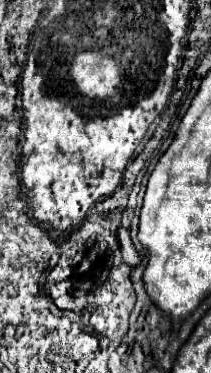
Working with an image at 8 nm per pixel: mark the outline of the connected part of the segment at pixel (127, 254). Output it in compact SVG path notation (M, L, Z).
M119 228L117 238L119 238L119 244L121 244L123 262L125 262L125 264L129 264L129 266L137 266L137 264L141 262L141 256L139 256L137 248L135 248L135 246L133 246L133 242L131 242L129 230L127 230L127 228Z

